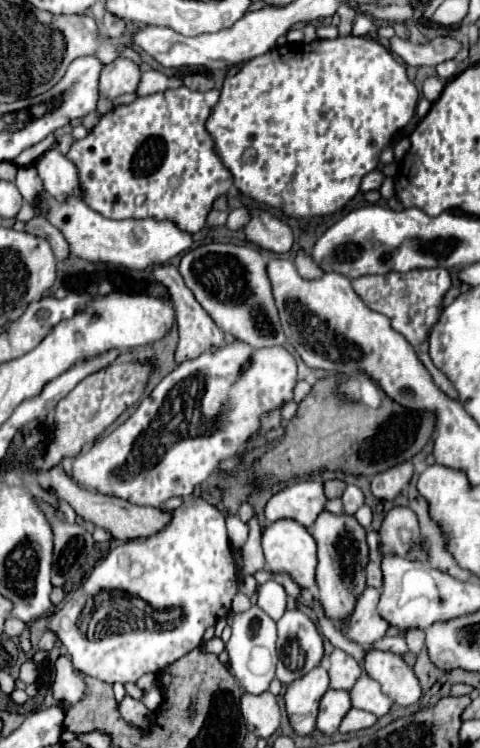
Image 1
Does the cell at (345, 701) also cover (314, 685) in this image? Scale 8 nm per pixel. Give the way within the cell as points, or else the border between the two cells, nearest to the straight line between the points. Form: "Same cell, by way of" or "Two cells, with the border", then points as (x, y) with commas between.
Two cells, with the border (317, 732), (316, 721), (319, 706), (321, 703), (321, 698), (323, 698), (323, 696), (325, 696), (325, 694), (327, 693), (327, 690), (330, 689)

